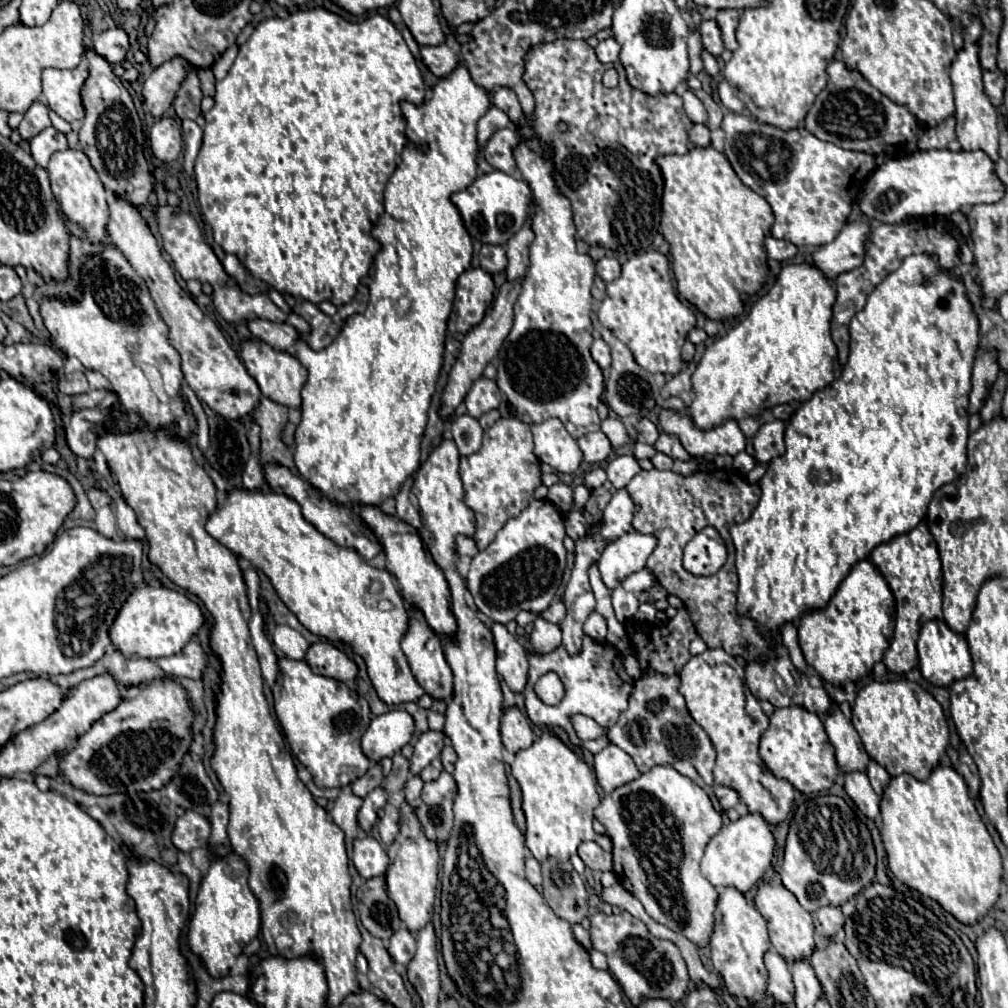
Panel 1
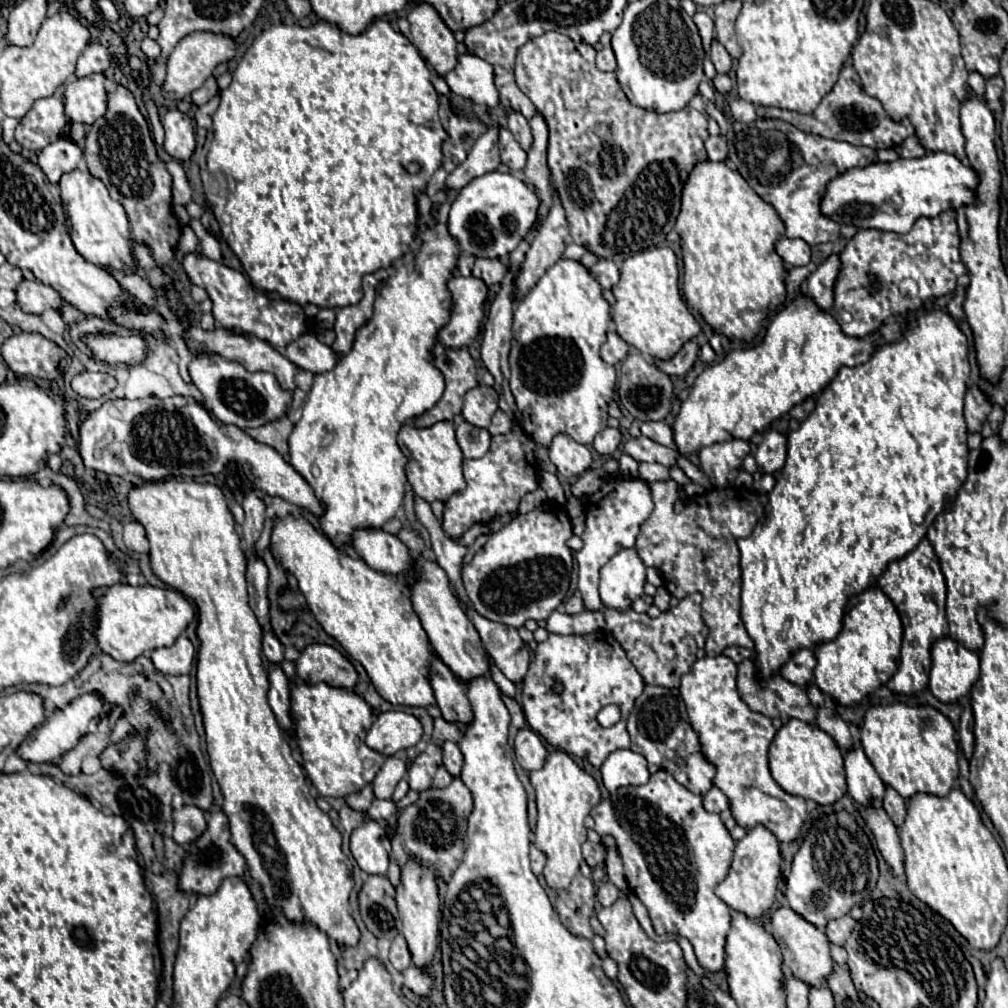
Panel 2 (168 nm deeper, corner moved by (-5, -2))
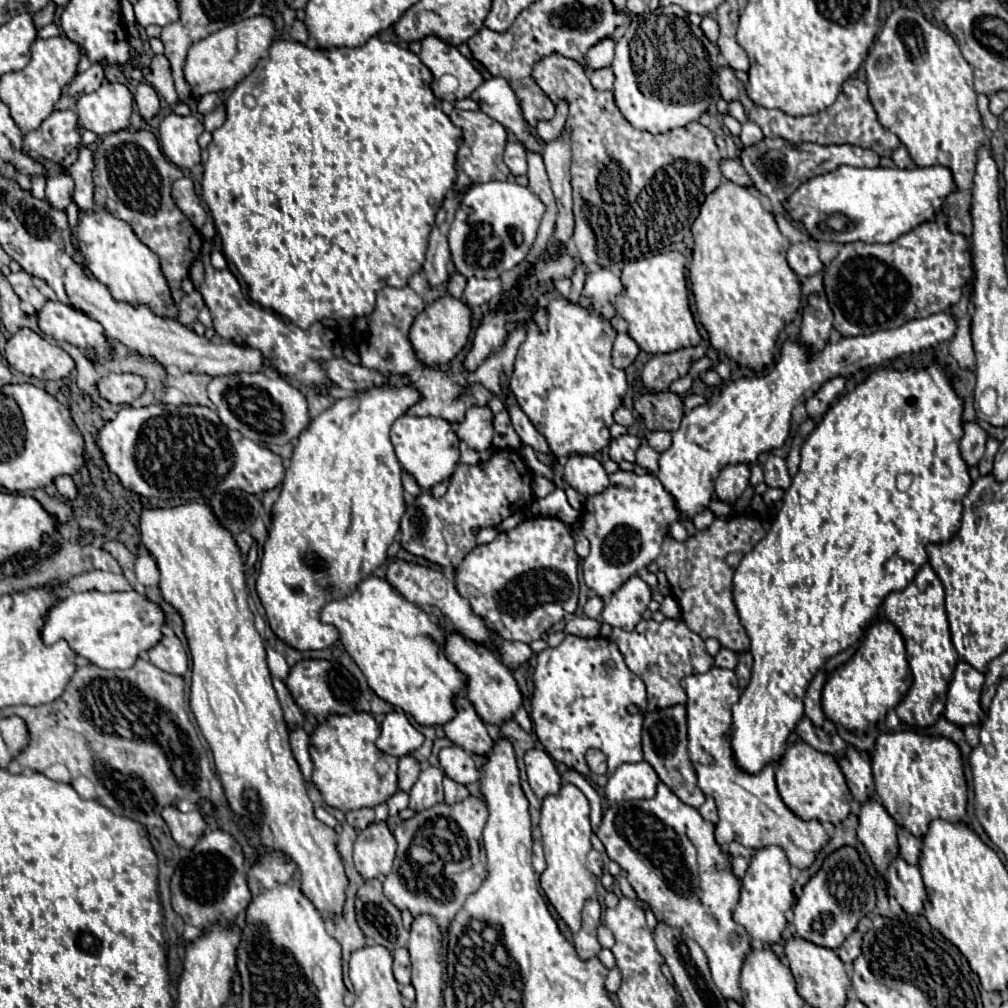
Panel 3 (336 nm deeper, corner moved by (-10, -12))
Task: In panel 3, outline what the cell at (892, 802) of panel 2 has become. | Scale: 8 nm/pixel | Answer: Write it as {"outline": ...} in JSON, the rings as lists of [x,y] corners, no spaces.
{"outline":[[[899,829],[899,855],[909,865],[919,865],[921,841],[917,837],[913,837],[909,831],[903,831],[903,829]]]}

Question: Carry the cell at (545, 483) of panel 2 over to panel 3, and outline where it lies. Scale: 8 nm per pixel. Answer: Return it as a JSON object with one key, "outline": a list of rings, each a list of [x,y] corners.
{"outline":[[[535,477],[533,481],[533,493],[535,497],[547,497],[553,491],[553,483],[545,477]]]}

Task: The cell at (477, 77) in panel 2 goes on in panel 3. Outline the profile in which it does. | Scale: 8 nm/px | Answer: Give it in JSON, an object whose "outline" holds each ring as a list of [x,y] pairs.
{"outline":[[[493,77],[493,79],[485,81],[481,87],[477,87],[473,91],[471,99],[475,99],[481,105],[481,111],[485,115],[489,115],[491,119],[499,121],[503,127],[513,131],[513,135],[525,145],[527,151],[531,151],[531,153],[543,151],[543,145],[529,131],[529,127],[523,119],[521,105],[519,105],[515,91],[509,87],[509,83],[505,79]]]}

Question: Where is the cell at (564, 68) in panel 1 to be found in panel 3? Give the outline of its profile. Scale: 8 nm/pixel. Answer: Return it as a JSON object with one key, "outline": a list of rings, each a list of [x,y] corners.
{"outline":[[[549,55],[547,59],[535,63],[533,77],[553,103],[557,103],[559,99],[569,101],[569,117],[565,127],[571,127],[573,141],[571,187],[575,231],[571,235],[571,241],[577,245],[581,261],[609,267],[617,261],[657,255],[669,245],[683,241],[699,215],[699,207],[703,205],[707,195],[711,195],[723,181],[719,169],[721,155],[715,145],[713,133],[701,123],[689,123],[687,127],[659,135],[635,131],[623,119],[623,115],[619,115],[613,93],[595,91],[583,67],[577,61],[563,59],[561,55]]]}

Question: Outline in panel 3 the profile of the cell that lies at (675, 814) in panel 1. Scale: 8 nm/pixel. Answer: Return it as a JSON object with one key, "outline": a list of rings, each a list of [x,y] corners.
{"outline":[[[659,783],[657,795],[653,799],[611,805],[603,815],[597,837],[605,845],[609,859],[619,863],[619,867],[629,873],[627,879],[637,891],[637,897],[655,907],[657,919],[665,919],[667,923],[675,923],[675,927],[683,927],[683,931],[687,931],[687,935],[703,947],[717,989],[725,999],[733,999],[741,1005],[741,967],[751,953],[749,933],[733,921],[733,909],[739,901],[741,883],[731,873],[729,855],[723,855],[719,851],[719,865],[723,867],[723,887],[719,887],[719,893],[701,891],[697,851],[685,833],[685,817],[701,815],[697,809],[683,805],[669,787],[663,787],[663,783]]]}

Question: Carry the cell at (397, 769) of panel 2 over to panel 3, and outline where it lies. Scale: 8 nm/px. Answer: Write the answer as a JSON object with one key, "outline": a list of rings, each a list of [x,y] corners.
{"outline":[[[405,755],[399,759],[399,789],[401,791],[409,791],[415,783],[415,779],[419,777],[421,765],[413,755]]]}

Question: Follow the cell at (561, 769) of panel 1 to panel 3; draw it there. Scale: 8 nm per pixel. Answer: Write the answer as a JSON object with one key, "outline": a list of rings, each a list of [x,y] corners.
{"outline":[[[565,783],[557,795],[549,795],[541,807],[541,833],[547,869],[541,873],[541,889],[545,891],[549,903],[555,907],[559,917],[567,923],[569,931],[575,935],[581,927],[581,909],[587,899],[595,893],[597,879],[587,871],[587,853],[591,851],[591,823],[589,823],[589,801],[575,787]]]}

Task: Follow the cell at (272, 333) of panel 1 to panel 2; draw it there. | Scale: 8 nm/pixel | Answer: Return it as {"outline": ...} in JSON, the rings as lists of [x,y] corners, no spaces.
{"outline":[[[304,333],[302,337],[298,337],[290,345],[286,345],[282,349],[282,353],[294,365],[298,365],[300,369],[306,369],[310,373],[330,371],[338,359],[338,355],[328,345],[322,345],[316,339],[316,335],[312,335],[312,333]]]}

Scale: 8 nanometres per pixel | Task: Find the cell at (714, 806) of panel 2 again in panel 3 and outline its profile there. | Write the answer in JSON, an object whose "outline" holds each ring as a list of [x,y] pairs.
{"outline":[[[707,797],[705,799],[705,803],[699,807],[699,813],[701,813],[701,817],[703,819],[707,819],[707,821],[711,821],[711,823],[717,823],[717,807],[715,807],[715,801],[711,799],[711,797]]]}

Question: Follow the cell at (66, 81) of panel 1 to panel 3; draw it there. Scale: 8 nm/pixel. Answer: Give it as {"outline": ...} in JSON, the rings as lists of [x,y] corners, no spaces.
{"outline":[[[105,81],[97,91],[77,101],[79,121],[85,129],[107,135],[129,127],[133,111],[133,95],[123,83]]]}

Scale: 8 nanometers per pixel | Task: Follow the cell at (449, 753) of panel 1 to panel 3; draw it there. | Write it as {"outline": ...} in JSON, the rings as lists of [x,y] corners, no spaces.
{"outline":[[[455,745],[439,751],[439,765],[447,777],[451,777],[453,781],[463,783],[463,785],[475,783],[481,777],[481,771],[477,769],[471,755]]]}

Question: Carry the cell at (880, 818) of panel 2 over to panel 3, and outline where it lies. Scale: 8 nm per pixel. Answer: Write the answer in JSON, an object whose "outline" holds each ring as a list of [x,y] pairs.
{"outline":[[[897,857],[887,871],[887,883],[891,887],[889,895],[897,899],[897,903],[905,909],[905,913],[909,915],[923,913],[927,891],[917,867],[911,867],[901,857]]]}

